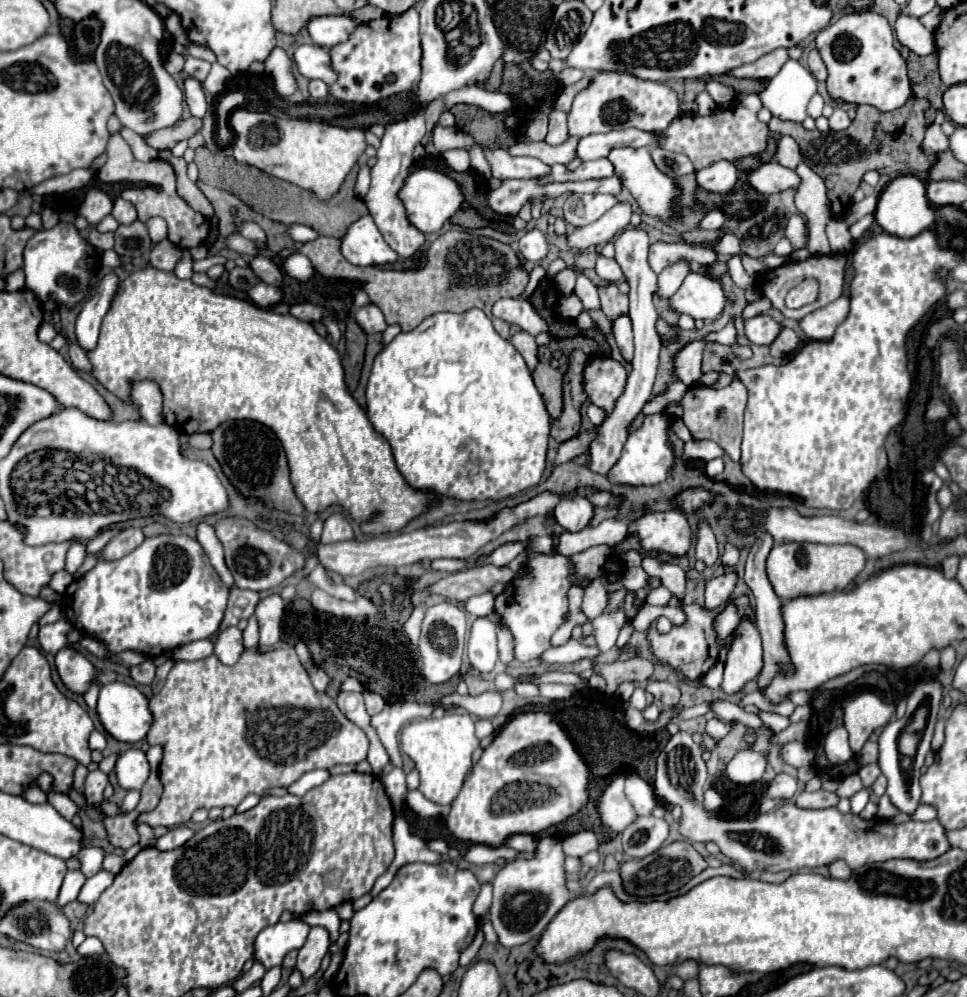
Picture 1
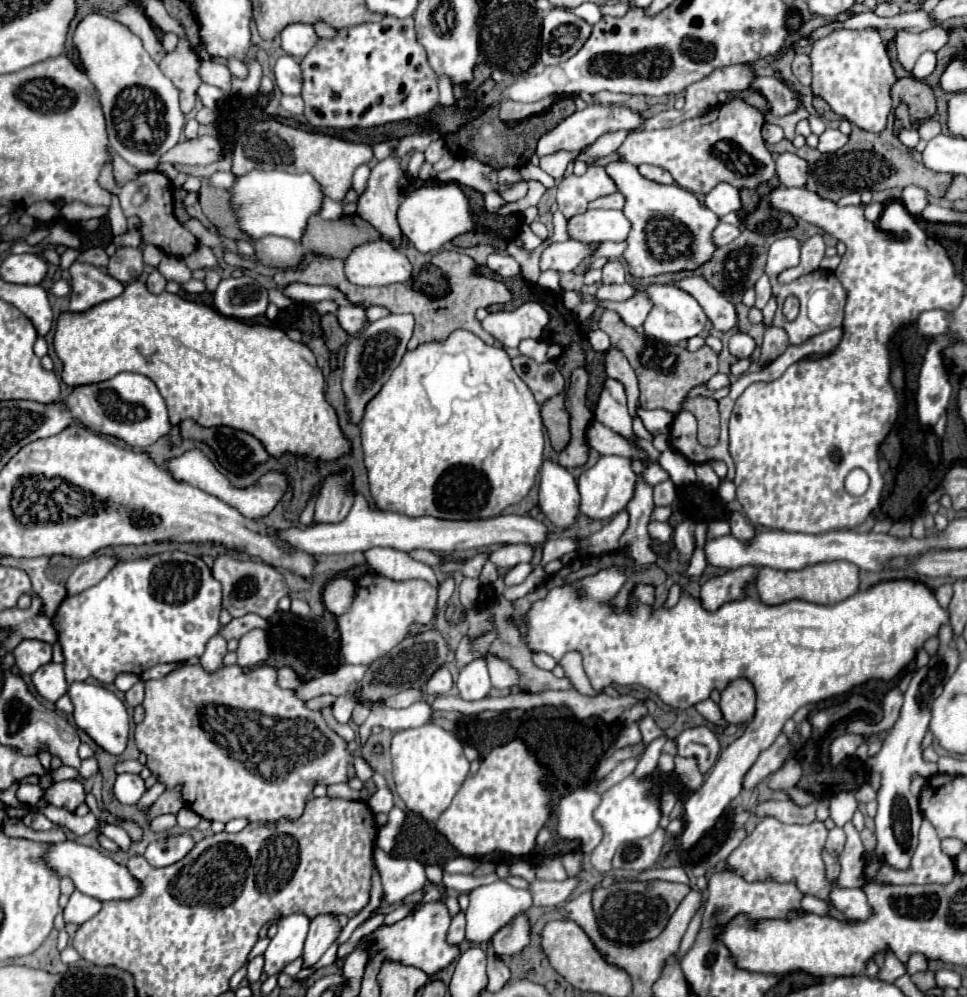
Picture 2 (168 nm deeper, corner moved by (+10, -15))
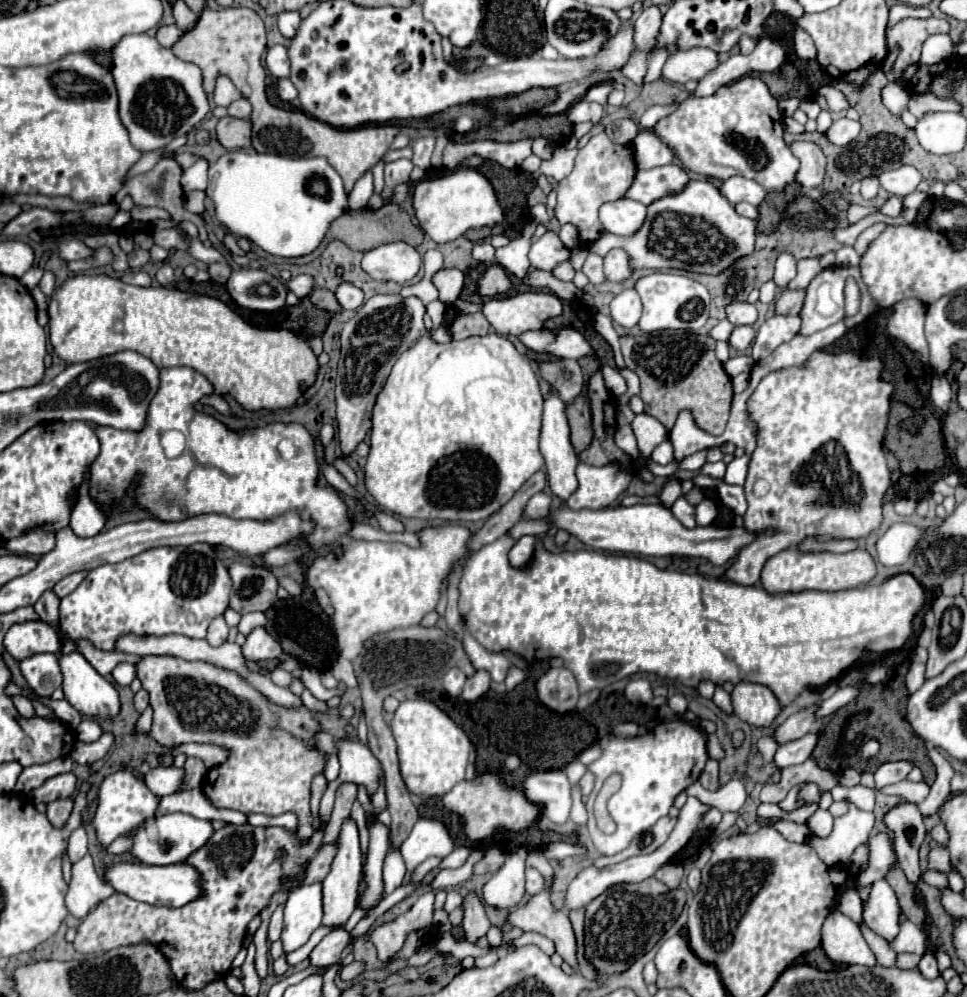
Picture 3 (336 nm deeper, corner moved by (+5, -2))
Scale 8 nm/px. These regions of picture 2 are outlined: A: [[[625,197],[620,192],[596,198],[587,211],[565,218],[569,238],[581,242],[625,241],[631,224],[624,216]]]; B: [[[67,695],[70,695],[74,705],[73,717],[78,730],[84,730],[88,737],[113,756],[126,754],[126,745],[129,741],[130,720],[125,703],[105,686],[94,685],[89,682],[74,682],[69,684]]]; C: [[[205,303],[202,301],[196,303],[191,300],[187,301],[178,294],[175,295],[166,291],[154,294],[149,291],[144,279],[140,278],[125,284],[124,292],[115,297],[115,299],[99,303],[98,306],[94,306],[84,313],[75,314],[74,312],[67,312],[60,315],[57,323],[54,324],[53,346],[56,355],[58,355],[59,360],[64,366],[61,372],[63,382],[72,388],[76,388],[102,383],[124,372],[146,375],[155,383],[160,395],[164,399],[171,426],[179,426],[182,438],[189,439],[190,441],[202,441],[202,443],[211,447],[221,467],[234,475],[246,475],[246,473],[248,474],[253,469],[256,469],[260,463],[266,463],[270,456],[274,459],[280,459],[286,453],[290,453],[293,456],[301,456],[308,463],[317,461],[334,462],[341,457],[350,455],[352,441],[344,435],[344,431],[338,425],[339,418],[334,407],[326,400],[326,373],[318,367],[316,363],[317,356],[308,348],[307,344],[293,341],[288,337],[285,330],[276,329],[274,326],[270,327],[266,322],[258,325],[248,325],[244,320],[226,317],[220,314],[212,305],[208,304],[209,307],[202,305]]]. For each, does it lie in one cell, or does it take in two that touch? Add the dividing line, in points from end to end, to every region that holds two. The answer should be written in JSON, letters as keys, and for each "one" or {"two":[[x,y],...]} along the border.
{"A":{"two":[[588,209],[599,207],[620,210]]},"B":"one","C":{"two":[[178,425],[189,418],[201,426],[224,425],[237,428],[254,436],[270,455]]}}

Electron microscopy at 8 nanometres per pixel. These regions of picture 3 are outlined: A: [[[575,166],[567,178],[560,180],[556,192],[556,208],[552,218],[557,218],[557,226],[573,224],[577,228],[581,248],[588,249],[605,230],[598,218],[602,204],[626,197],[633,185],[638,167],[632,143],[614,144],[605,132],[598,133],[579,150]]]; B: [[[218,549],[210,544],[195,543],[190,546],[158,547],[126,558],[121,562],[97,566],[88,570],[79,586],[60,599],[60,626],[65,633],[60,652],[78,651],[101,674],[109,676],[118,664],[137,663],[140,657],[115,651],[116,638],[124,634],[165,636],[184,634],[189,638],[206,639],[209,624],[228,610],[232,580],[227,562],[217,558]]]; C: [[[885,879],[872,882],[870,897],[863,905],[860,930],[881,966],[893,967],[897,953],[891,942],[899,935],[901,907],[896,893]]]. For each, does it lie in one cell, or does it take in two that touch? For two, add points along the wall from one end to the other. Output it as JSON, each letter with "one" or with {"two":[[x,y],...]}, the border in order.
{"A":"one","B":{"two":[[76,650],[74,643],[78,639],[85,638],[100,649],[114,651]]},"C":{"two":[[864,920],[871,929],[889,943]]}}

